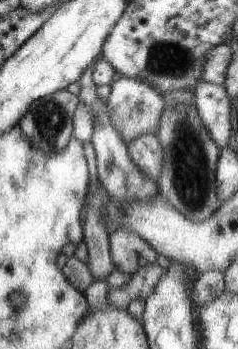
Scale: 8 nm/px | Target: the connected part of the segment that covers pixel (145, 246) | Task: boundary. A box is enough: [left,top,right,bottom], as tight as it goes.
[108,228,155,273]

